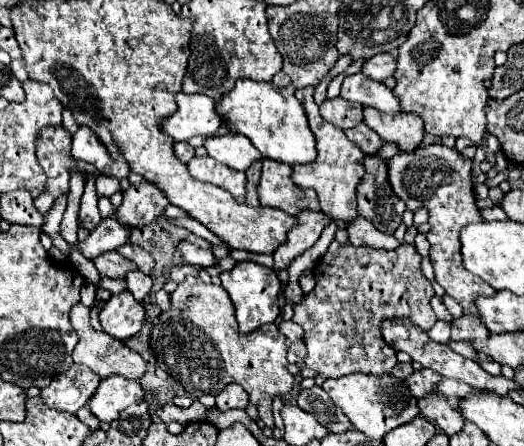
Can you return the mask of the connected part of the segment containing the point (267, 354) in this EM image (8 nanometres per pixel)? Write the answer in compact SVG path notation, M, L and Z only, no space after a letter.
M193 275L185 277L185 281L177 285L177 289L171 293L171 307L153 321L151 349L157 359L157 365L169 373L167 381L171 383L177 395L189 395L191 399L199 399L201 395L207 395L207 393L219 395L223 387L237 383L247 391L249 401L257 407L259 417L269 429L275 429L273 413L271 413L273 397L277 395L285 397L293 391L295 377L287 369L289 361L287 361L285 335L277 329L277 325L267 323L249 335L241 335L237 319L235 319L235 307L227 291L217 285L205 285L199 277L193 277Z

